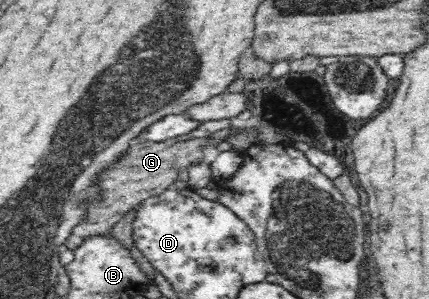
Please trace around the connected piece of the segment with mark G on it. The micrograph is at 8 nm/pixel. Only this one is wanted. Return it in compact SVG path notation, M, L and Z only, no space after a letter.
M259 125L244 129L237 129L225 138L212 138L212 135L203 138L185 138L181 142L169 141L153 142L138 141L128 150L117 166L111 167L107 174L101 176L99 184L102 188L102 199L88 206L88 217L84 223L77 225L72 230L71 236L65 241L64 248L74 250L85 242L87 237L95 235L107 235L113 225L116 225L129 211L136 208L148 198L161 194L164 190L173 188L173 183L179 180L179 170L203 162L203 148L216 146L219 142L227 140L231 143L231 149L242 153L251 145L258 144L256 137L263 128Z

